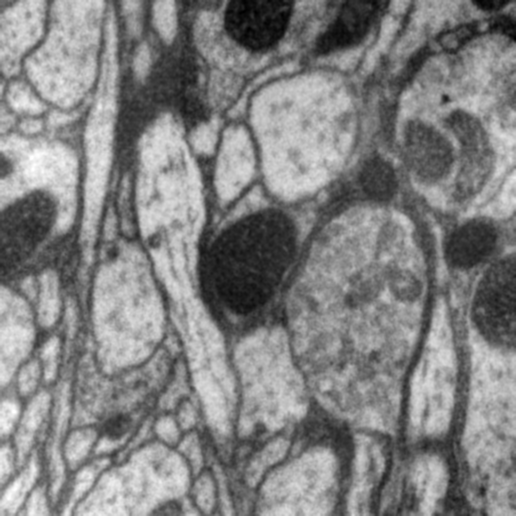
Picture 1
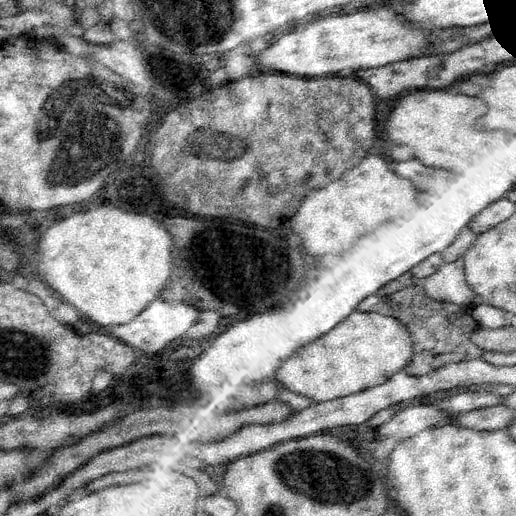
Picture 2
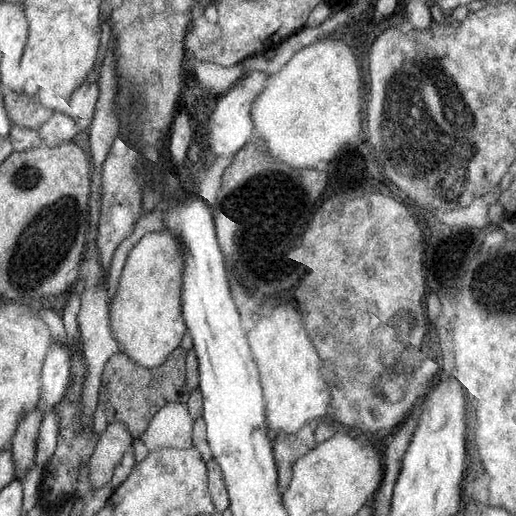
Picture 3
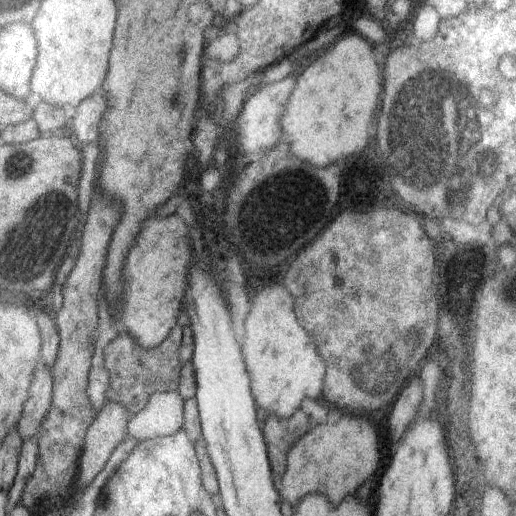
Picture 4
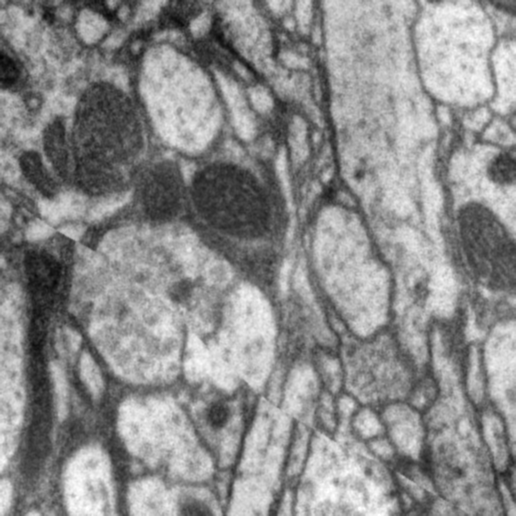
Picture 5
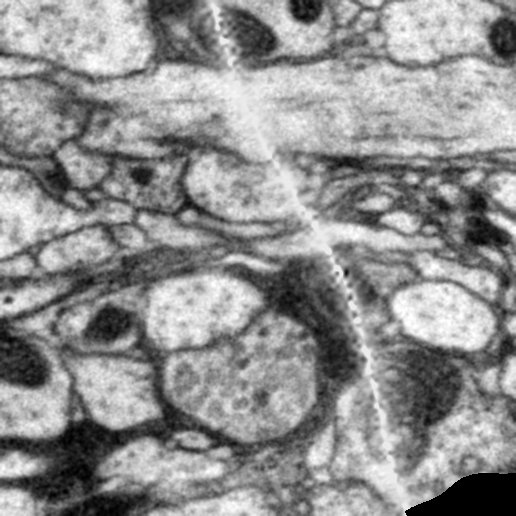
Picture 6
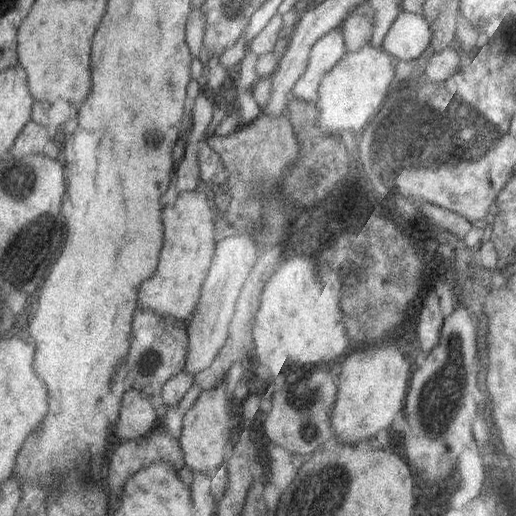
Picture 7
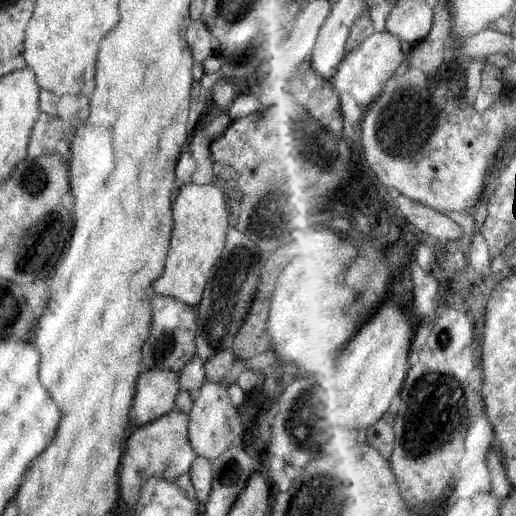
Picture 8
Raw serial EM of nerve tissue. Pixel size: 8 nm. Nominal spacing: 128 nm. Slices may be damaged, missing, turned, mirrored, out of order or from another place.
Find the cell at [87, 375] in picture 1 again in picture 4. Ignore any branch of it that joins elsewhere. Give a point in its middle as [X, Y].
[135, 374]

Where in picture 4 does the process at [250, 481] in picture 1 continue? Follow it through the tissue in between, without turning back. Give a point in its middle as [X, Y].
[281, 433]

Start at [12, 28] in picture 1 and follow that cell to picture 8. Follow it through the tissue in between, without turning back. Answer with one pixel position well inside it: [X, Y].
[2, 137]

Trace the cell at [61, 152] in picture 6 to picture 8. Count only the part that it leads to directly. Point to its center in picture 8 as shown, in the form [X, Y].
[156, 391]

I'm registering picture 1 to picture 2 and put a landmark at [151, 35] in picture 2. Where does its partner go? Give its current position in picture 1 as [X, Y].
[507, 248]

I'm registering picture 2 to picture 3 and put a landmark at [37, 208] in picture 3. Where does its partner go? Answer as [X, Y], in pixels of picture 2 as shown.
[295, 491]

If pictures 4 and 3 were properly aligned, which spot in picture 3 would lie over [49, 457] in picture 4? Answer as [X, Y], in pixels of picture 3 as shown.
[60, 466]

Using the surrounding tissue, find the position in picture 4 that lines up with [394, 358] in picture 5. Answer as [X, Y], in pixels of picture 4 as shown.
[131, 352]

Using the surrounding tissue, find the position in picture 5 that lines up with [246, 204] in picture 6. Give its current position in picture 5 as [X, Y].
[328, 268]

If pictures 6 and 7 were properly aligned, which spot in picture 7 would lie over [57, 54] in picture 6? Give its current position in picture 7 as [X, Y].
[9, 432]

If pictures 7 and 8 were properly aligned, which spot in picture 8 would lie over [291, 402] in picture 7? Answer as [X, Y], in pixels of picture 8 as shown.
[285, 419]

